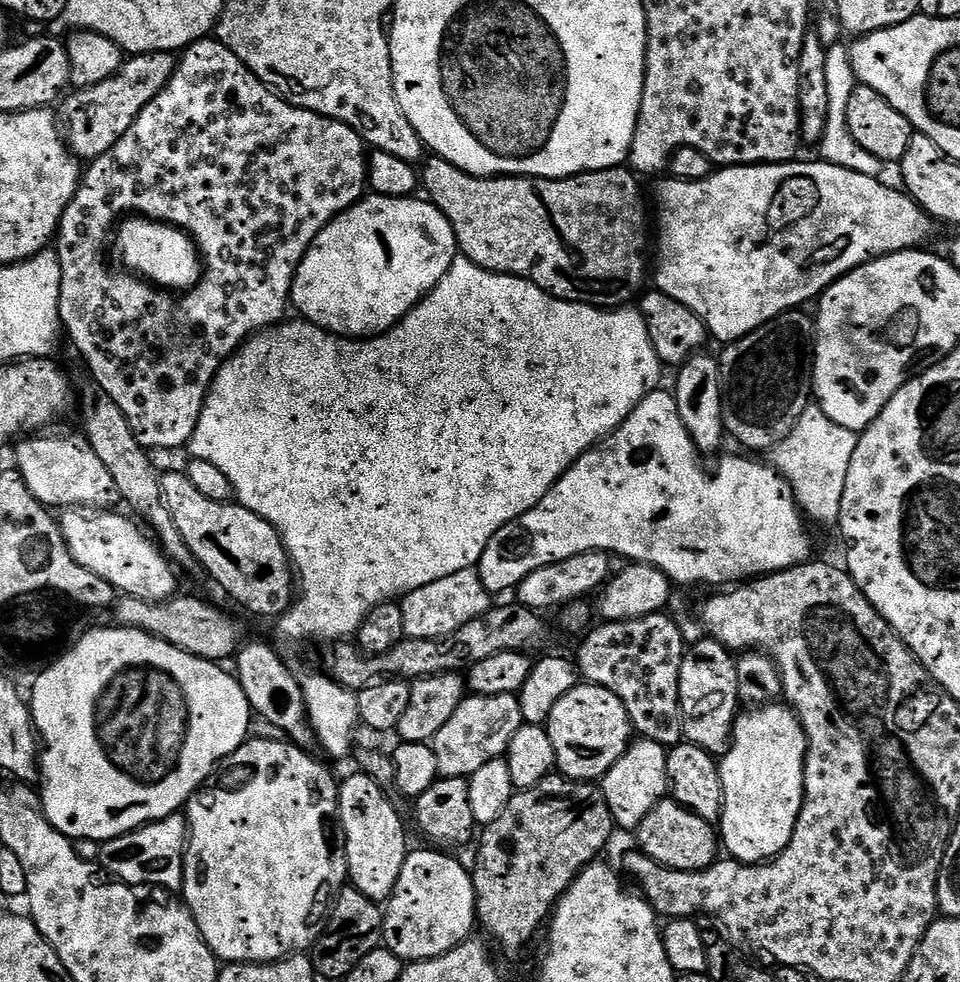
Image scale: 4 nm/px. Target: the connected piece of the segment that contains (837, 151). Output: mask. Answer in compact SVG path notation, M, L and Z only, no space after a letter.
M829 14L824 16L820 21L815 21L814 31L820 35L821 42L828 46L826 58L826 90L829 91L829 107L827 110L826 129L818 145L818 151L821 152L821 159L825 163L842 166L844 169L854 170L856 173L866 174L867 177L879 179L886 165L883 160L875 158L866 150L862 150L860 146L854 142L849 134L849 127L846 125L846 109L847 103L850 102L850 94L853 93L857 86L857 78L854 74L851 58L851 49L846 45L834 44L839 36L842 36L842 29L839 19L835 15Z

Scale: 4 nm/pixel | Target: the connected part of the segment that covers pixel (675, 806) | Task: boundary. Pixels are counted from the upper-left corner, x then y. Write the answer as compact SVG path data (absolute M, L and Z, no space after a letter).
M671 798L660 800L658 806L636 829L636 835L638 835L639 851L661 867L672 871L699 872L715 863L720 852L720 842L715 827Z

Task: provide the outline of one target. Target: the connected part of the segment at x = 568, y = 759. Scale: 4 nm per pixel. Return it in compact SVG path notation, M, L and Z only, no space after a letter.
M587 682L577 683L574 690L570 690L570 694L566 694L566 698L562 698L562 702L558 702L558 706L554 706L554 710L550 714L548 723L546 725L548 733L550 734L550 742L554 742L554 754L556 755L556 768L559 769L563 775L567 776L569 780L587 780L589 782L599 781L609 770L614 766L614 762L618 762L618 758L622 758L622 754L626 754L629 744L634 739L634 729L632 727L632 719L626 714L626 706L614 695L610 690L606 690L597 684L590 684Z

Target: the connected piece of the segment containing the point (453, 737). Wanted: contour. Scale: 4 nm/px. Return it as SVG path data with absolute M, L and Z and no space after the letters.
M494 694L493 696L465 695L464 701L454 710L446 726L430 741L434 758L438 758L441 777L472 776L474 770L486 766L486 762L499 760L507 753L514 734L524 723L519 695Z

